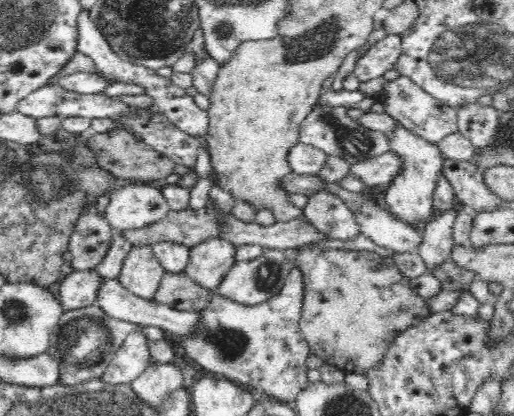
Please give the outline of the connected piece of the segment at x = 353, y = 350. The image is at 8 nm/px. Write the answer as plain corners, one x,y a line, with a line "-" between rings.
315,244
302,245
298,248
298,257
296,257
296,266
302,270
302,275
304,278
304,289
305,296
303,299
303,311
302,317
299,321
299,328
304,336
304,339
308,342
310,346
311,353
317,355
323,363
328,363
328,365
335,365
338,369
344,371
344,373
357,373
364,377
365,373
377,366
385,356
387,347
394,341
394,338
402,333
405,329
410,326
418,325
421,321
424,321
426,317
430,317
432,312
426,304
425,298
420,297
409,284
410,279
404,276
398,266
392,260
392,256
382,257
379,256
377,252
371,251
354,251
346,249
320,249

